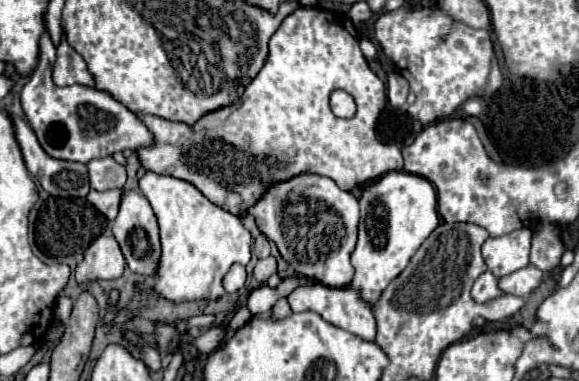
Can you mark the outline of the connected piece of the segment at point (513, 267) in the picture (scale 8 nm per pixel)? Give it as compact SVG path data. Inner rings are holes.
M518 228L510 234L488 238L482 246L482 256L490 268L492 274L498 278L508 276L524 266L528 266L528 254L530 254L530 240L532 230L530 228Z

